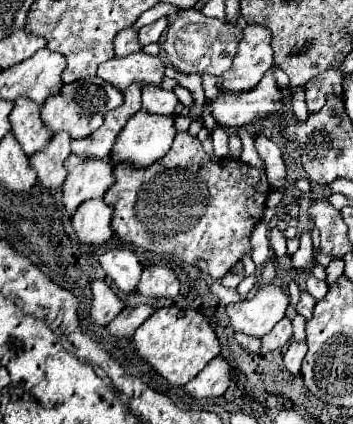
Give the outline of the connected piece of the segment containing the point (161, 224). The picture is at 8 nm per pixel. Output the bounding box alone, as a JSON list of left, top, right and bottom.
[104,133,270,279]

